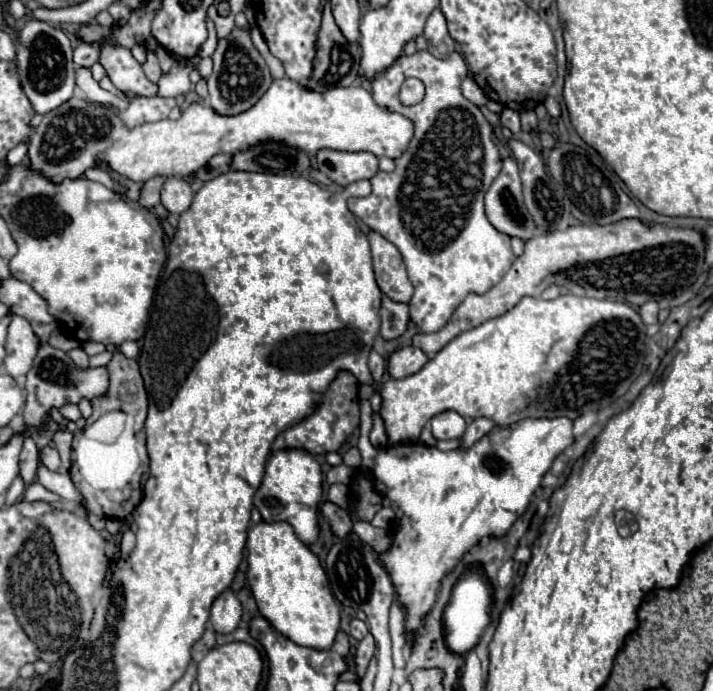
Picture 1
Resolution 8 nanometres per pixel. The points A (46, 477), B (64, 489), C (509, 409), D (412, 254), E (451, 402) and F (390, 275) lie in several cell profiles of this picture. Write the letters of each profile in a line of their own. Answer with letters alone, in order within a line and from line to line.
A B
C E
D
F

